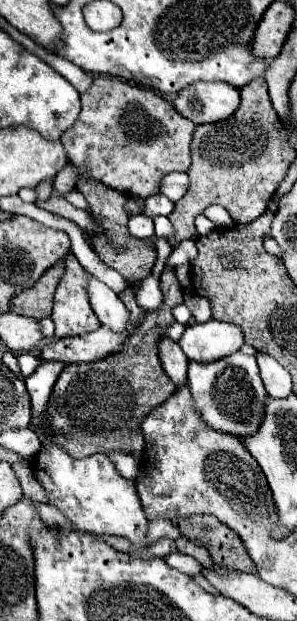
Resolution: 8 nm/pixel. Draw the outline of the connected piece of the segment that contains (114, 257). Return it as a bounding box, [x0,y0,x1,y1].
[75,177,157,285]

